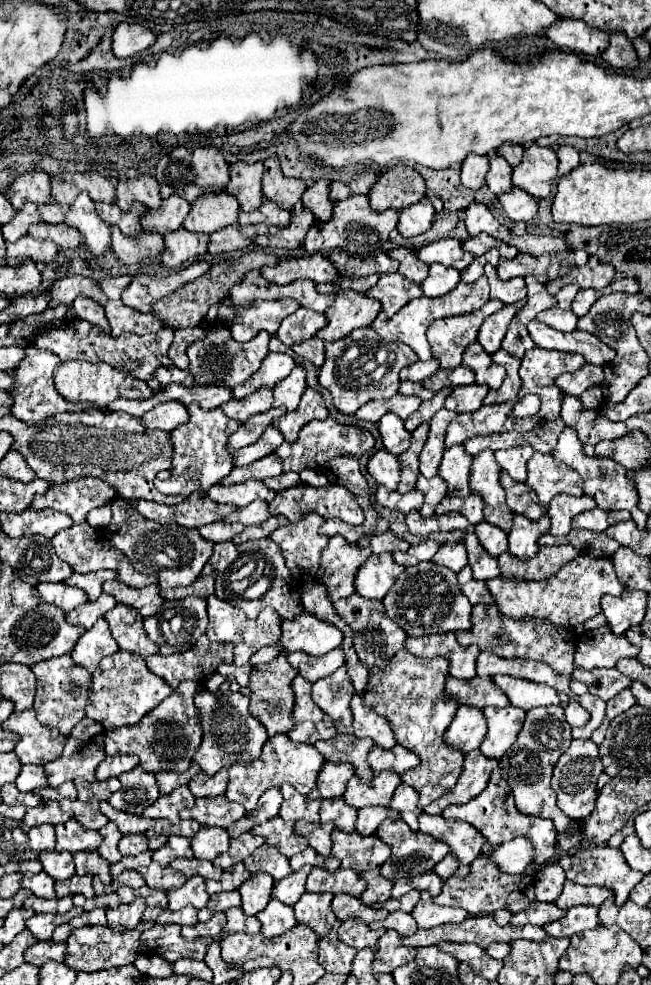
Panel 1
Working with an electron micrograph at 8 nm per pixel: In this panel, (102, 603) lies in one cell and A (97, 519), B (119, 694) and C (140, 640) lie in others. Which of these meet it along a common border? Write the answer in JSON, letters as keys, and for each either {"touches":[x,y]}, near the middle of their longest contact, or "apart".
{"A":"apart","B":"apart","C":{"touches":[110,609]}}

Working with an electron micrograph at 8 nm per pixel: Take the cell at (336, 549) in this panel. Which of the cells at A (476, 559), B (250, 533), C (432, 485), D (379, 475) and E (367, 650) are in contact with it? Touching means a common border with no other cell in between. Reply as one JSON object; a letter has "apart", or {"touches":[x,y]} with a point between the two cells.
{"A":"apart","B":"apart","C":"apart","D":"apart","E":{"touches":[345,596]}}

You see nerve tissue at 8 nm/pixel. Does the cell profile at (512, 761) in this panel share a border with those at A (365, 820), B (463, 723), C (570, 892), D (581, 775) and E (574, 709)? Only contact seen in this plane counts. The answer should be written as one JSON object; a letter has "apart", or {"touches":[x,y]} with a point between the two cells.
{"A":"apart","B":"apart","C":"apart","D":{"touches":[554,790]},"E":{"touches":[566,719]}}

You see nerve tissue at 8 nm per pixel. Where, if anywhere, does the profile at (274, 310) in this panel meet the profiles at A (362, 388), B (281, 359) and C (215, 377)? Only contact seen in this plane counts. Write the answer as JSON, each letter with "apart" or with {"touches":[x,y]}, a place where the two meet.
{"A":"apart","B":"apart","C":{"touches":[247,340]}}

